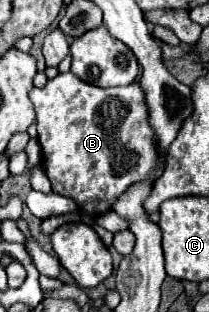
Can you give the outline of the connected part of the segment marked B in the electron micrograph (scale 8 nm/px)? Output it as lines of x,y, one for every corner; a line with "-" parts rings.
67,72
57,74
47,82
45,88
33,88
29,96
37,112
37,132
43,150
43,164
47,166
47,176
53,184
53,192
77,200
81,212
89,214
91,218
101,216
113,206
115,196
125,192
137,180
153,176
159,152
153,146
153,130
147,122
145,98
137,82
121,88
99,88

